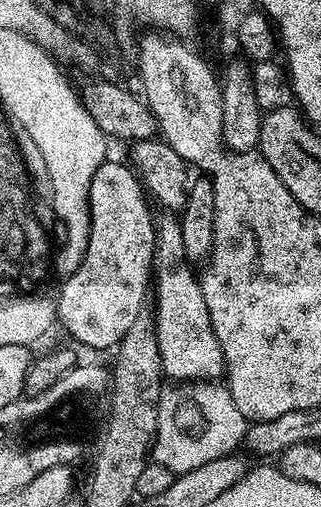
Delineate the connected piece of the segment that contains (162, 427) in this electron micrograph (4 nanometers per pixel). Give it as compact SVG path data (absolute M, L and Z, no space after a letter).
M238 406L233 408L159 408L154 443L150 452L155 463L164 464L167 468L176 470L196 468L199 464L229 455L235 449L232 447L243 441L249 427L249 421L245 420Z

